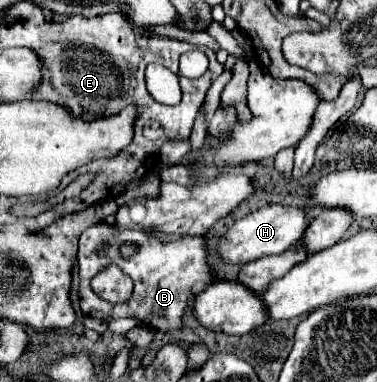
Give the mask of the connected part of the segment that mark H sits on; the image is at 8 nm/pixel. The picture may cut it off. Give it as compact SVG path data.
M264 206L240 220L236 220L236 224L222 236L218 250L224 258L224 262L230 264L246 264L252 260L258 260L262 256L270 256L270 254L282 254L288 248L296 246L306 228L310 226L308 214L304 208L292 208L292 206Z

